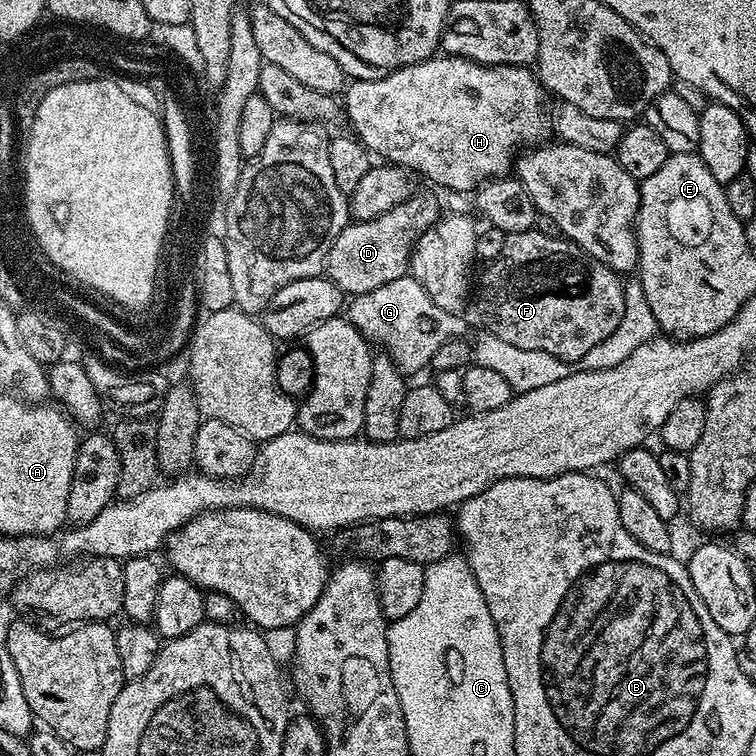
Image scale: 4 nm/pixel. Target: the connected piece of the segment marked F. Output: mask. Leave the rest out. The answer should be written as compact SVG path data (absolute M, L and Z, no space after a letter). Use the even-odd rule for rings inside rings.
M534 231L509 232L502 242L502 254L498 254L498 258L494 258L485 268L488 269L480 280L480 316L484 319L483 327L489 333L502 338L505 342L510 342L513 346L521 347L522 350L546 351L547 354L552 354L562 361L578 362L594 346L609 338L622 320L625 281L612 269L598 262L590 253L583 252L577 244L567 238L546 238L546 234L538 234Z

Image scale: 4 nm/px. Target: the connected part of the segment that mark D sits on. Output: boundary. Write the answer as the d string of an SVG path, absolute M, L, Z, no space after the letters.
M409 195L396 204L394 210L386 210L386 214L378 218L349 223L338 238L334 238L324 260L324 272L341 292L349 297L361 296L370 290L378 290L378 286L386 286L386 282L402 278L409 271L414 241L442 216L434 197L416 195Z

